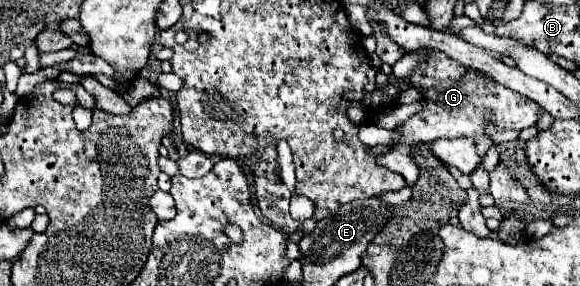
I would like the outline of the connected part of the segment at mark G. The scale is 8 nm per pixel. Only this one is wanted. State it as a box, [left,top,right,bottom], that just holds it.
[392,50,540,158]

